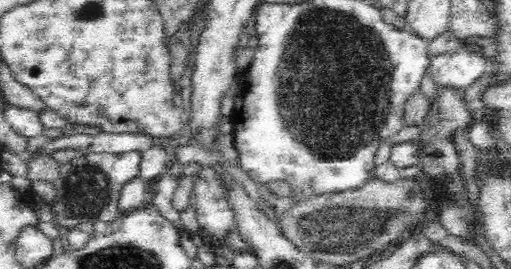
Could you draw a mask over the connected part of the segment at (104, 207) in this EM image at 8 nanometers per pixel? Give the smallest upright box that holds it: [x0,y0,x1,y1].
[52,150,142,228]

